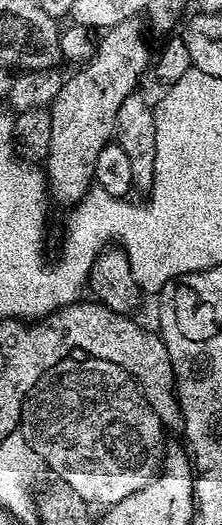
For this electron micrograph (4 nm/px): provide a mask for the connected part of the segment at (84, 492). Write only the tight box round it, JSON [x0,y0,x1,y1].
[20,356,164,507]

